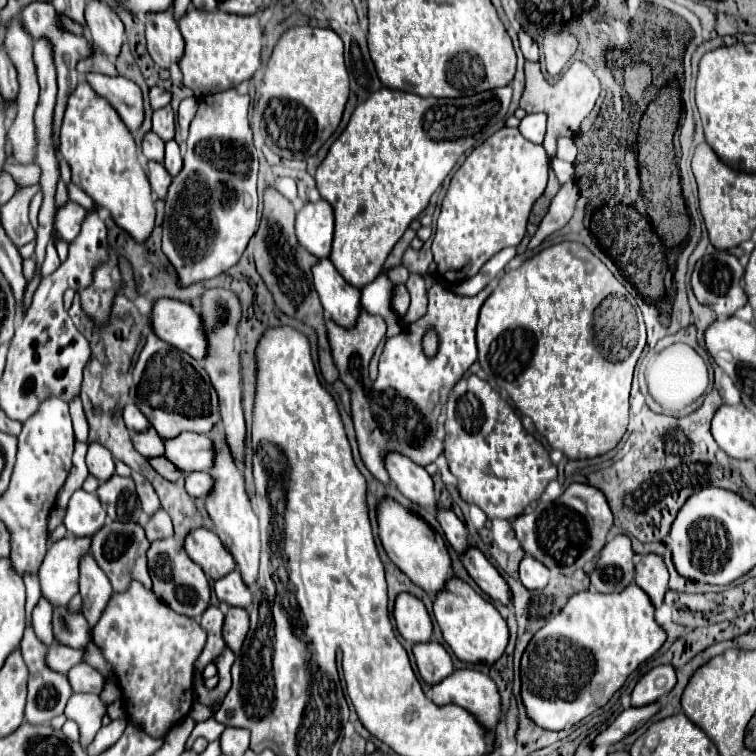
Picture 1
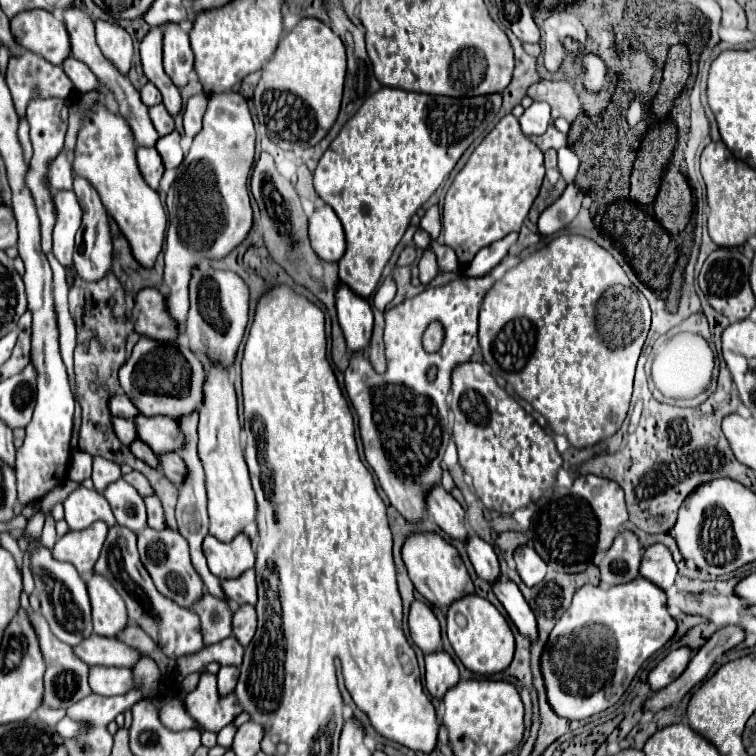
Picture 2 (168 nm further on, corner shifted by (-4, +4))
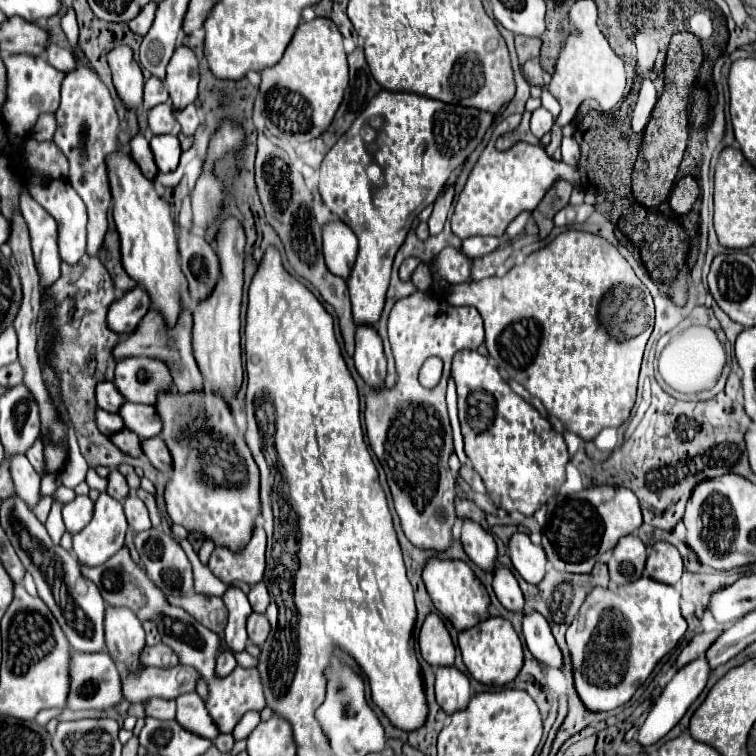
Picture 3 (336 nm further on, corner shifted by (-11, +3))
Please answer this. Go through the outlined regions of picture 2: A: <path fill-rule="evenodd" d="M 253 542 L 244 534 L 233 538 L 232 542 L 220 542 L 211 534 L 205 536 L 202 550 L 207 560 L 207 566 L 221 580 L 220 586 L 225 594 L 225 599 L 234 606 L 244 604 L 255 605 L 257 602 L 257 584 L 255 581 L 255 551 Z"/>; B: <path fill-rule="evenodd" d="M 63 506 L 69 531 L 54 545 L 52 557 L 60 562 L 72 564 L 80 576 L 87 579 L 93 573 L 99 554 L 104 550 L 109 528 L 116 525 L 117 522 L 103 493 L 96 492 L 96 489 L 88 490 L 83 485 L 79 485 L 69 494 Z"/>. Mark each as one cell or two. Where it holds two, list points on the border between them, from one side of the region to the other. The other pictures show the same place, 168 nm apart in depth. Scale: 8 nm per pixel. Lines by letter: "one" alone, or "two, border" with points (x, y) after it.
A: two, border (252, 569), (244, 571), (238, 577), (228, 577), (221, 580)
B: two, border (109, 527), (103, 521), (96, 520), (84, 529), (69, 531)

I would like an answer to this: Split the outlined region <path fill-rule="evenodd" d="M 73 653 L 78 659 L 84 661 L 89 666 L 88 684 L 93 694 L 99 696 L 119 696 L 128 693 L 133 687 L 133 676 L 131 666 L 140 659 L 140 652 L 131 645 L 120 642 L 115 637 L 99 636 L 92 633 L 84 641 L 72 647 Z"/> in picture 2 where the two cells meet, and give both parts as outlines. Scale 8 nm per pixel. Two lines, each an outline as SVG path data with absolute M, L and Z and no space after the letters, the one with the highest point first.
M92 633L84 641L72 647L78 659L88 666L124 666L131 668L138 659L140 652L131 645L120 642L115 637L99 636Z
M89 666L88 684L99 696L123 695L133 687L132 671L124 666Z

